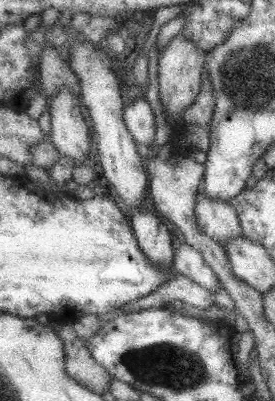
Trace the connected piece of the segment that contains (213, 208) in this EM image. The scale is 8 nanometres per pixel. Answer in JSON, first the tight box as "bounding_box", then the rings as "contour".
{"bounding_box":[194,191,242,245],"contour":[[[200,191],[197,193],[194,212],[199,227],[221,245],[242,235],[238,213],[228,201],[209,199]]]}

